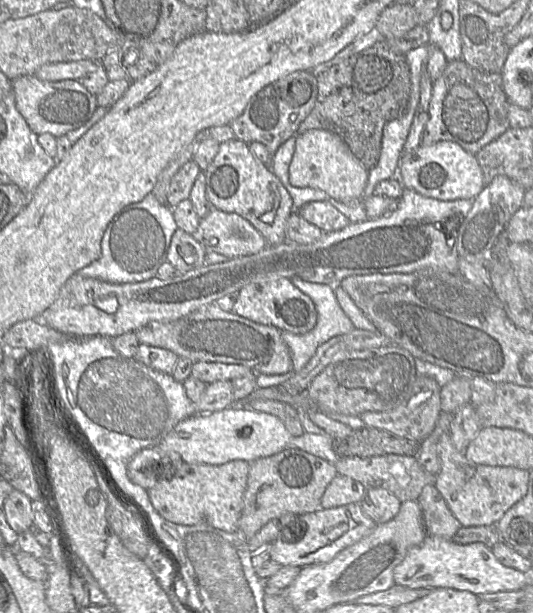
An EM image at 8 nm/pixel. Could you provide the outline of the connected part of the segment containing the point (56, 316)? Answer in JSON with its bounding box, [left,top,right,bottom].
[39,188,473,338]

